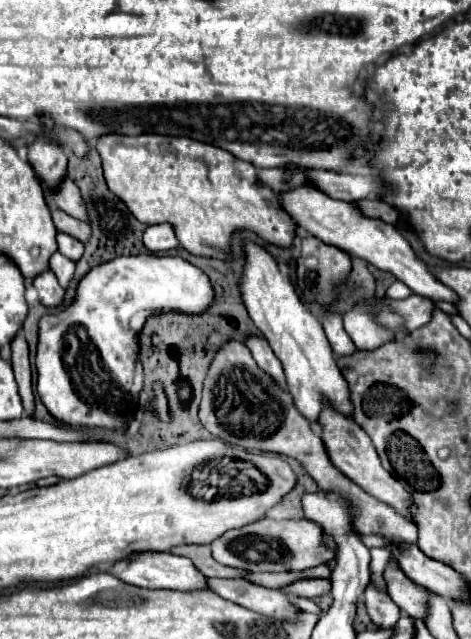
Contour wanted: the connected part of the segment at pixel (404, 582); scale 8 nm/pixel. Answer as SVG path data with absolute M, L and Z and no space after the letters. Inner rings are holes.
M392 558L384 568L384 580L386 580L388 596L398 604L401 612L424 622L426 614L428 614L426 590L422 590L418 584L414 584L410 578L406 578Z

